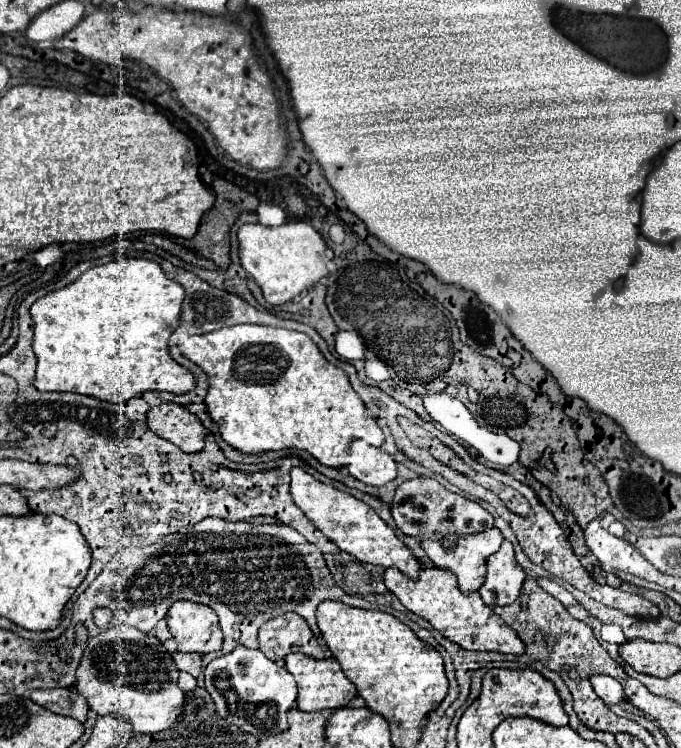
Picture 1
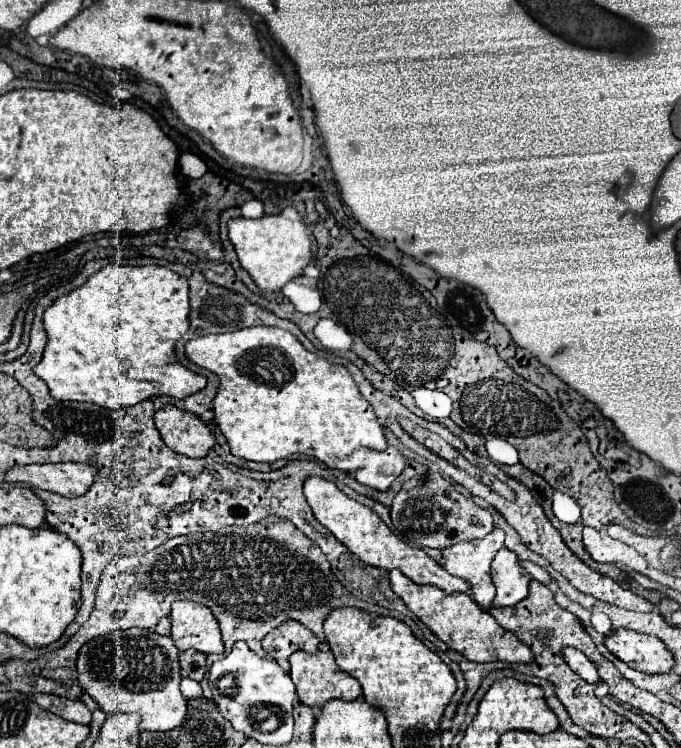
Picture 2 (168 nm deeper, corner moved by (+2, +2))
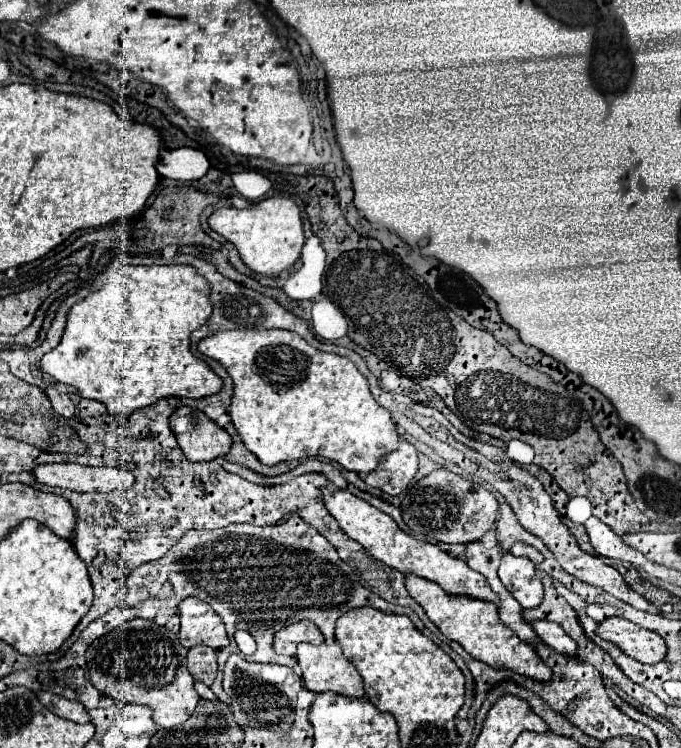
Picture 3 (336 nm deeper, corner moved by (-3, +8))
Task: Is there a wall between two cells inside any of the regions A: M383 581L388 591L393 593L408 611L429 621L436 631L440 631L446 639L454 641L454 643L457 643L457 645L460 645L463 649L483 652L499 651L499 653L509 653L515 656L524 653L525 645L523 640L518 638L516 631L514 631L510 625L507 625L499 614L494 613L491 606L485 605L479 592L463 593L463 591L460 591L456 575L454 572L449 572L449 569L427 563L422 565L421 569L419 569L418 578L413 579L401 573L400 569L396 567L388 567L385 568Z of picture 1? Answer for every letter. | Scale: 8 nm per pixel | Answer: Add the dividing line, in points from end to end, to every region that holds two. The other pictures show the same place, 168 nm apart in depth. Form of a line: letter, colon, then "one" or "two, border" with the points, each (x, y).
A: one

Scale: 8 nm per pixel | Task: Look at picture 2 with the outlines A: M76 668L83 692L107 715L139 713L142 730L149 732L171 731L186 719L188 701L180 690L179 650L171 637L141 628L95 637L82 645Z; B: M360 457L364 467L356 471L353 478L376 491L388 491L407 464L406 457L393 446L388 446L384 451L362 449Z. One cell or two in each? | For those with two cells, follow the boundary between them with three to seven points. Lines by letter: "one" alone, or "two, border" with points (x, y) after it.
A: one
B: one

